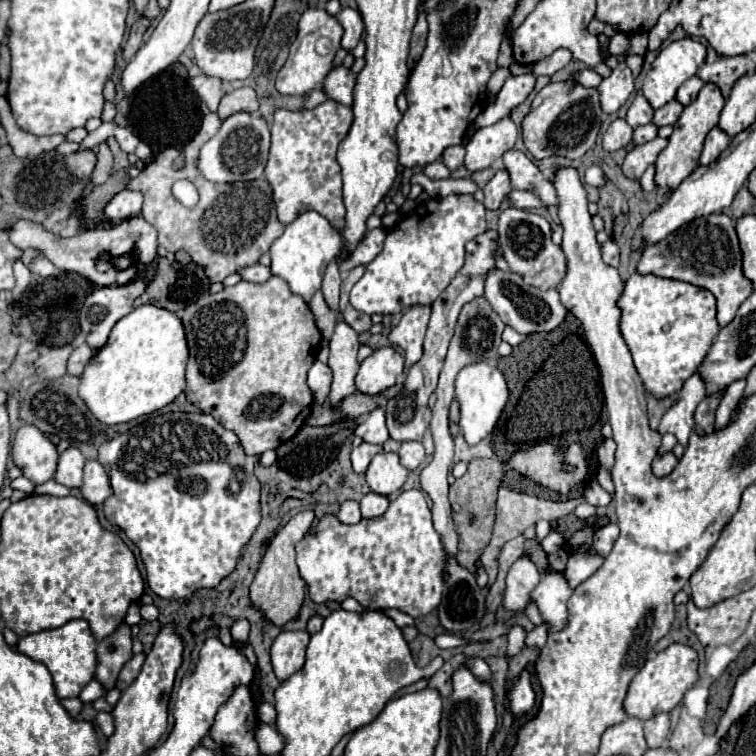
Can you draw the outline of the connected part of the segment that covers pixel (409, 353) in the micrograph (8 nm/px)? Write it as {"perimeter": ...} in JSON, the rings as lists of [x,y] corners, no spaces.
{"perimeter":[[[411,306],[405,310],[401,322],[389,332],[389,342],[405,352],[405,368],[411,368],[423,356],[423,338],[431,306]]]}

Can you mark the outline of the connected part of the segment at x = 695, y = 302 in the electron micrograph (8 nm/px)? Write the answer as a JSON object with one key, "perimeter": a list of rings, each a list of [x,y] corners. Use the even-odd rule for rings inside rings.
{"perimeter":[[[631,274],[619,298],[621,334],[633,356],[633,364],[653,398],[667,398],[681,390],[683,382],[701,366],[713,338],[719,332],[715,296],[699,286],[659,276]]]}

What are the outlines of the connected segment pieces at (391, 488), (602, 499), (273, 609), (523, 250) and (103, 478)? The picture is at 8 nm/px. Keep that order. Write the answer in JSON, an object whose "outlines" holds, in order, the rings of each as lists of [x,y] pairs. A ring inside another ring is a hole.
{"outlines":[[[[379,452],[371,460],[365,478],[373,492],[391,496],[401,490],[401,486],[407,480],[407,474],[409,474],[409,470],[405,466],[401,466],[399,456],[395,452]]],[[[589,482],[583,490],[583,498],[593,506],[607,506],[611,502],[611,494],[597,486],[597,482]]],[[[311,510],[309,512],[299,512],[285,526],[281,526],[277,530],[275,538],[271,540],[271,544],[269,544],[261,564],[259,564],[255,580],[251,584],[249,598],[251,598],[253,608],[261,610],[263,620],[271,622],[273,626],[283,626],[289,620],[293,620],[299,614],[299,608],[303,604],[305,582],[299,576],[297,564],[295,564],[295,542],[299,542],[305,536],[305,532],[309,530],[311,522],[313,522],[313,512]]],[[[507,208],[499,212],[497,218],[497,246],[509,264],[511,272],[523,276],[523,280],[541,290],[555,288],[565,276],[565,256],[561,246],[551,242],[551,226],[539,216],[521,208]]],[[[89,460],[85,464],[85,476],[83,476],[81,494],[93,506],[103,504],[103,500],[113,494],[111,486],[109,486],[107,472],[105,472],[105,468],[97,460]]]]}

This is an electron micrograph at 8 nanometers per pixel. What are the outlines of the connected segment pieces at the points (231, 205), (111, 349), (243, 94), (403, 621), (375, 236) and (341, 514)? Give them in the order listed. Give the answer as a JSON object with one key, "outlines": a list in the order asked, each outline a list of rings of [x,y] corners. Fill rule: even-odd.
{"outlines":[[[[216,112],[203,116],[199,132],[185,148],[167,148],[151,164],[147,164],[127,188],[141,190],[145,194],[143,218],[159,232],[159,246],[175,254],[179,248],[187,250],[191,258],[205,266],[205,274],[211,282],[223,282],[229,274],[253,266],[259,262],[271,244],[283,234],[285,226],[277,220],[273,190],[265,178],[235,184],[213,184],[205,180],[197,168],[199,148],[212,138],[221,127]],[[177,180],[189,180],[199,190],[199,202],[195,208],[185,208],[175,200],[171,186]]],[[[153,304],[137,306],[113,326],[107,344],[99,348],[85,366],[79,396],[89,406],[91,414],[103,424],[135,420],[171,404],[181,392],[185,392],[187,358],[189,350],[183,320],[167,308]]],[[[243,86],[243,88],[237,88],[237,90],[229,92],[229,94],[225,94],[217,112],[219,112],[221,120],[223,120],[223,118],[227,118],[227,116],[231,116],[235,112],[241,112],[241,110],[245,110],[245,112],[259,110],[255,90],[249,88],[249,86]]],[[[389,609],[384,612],[395,622],[395,624],[397,624],[397,626],[399,626],[399,628],[413,626],[415,624],[414,618],[397,609]]],[[[369,230],[367,236],[363,238],[363,242],[349,256],[349,260],[339,264],[339,270],[349,272],[351,268],[355,268],[359,264],[369,264],[371,260],[375,260],[379,250],[383,250],[383,240],[385,240],[385,230]]],[[[347,500],[341,504],[339,512],[337,512],[337,518],[343,522],[343,524],[357,524],[361,520],[361,510],[359,510],[359,502],[355,500]]]]}

